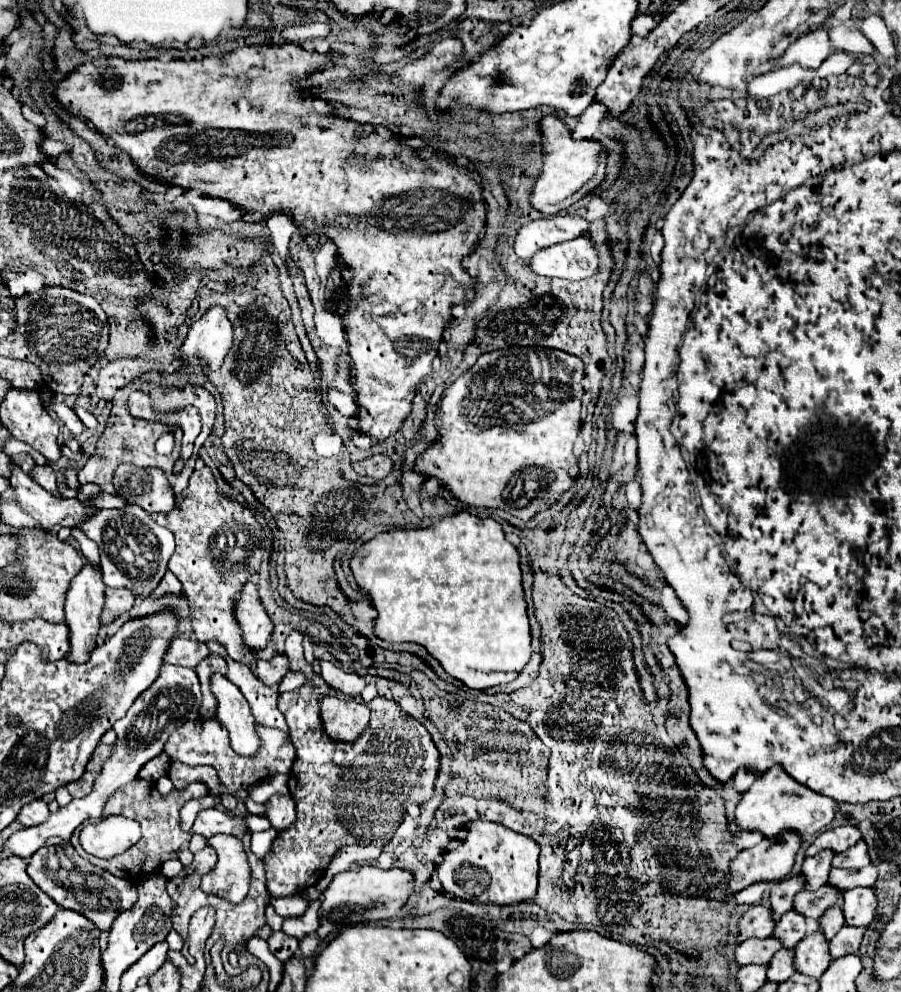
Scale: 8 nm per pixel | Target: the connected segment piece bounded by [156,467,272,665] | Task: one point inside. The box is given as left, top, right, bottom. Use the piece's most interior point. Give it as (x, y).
(213, 535)

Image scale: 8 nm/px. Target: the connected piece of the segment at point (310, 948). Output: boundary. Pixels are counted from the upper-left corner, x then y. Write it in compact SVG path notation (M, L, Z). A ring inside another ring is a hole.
M310 933L306 935L302 941L300 941L300 951L304 957L312 957L316 951L318 951L318 945L320 945L320 939L316 933Z

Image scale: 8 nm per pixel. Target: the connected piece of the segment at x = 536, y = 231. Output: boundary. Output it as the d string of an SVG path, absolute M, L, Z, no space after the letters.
M574 213L536 219L520 227L514 239L514 253L520 259L530 259L536 251L562 241L576 239L586 229L588 229L588 221Z

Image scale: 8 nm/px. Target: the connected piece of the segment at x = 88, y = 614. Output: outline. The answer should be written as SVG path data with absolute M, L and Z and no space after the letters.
M86 563L84 569L72 579L72 585L66 595L66 607L64 607L66 625L70 629L70 653L66 653L68 661L74 661L74 663L88 661L90 653L94 651L96 635L100 629L100 613L104 607L104 589L106 585L102 581L102 573L90 563Z

